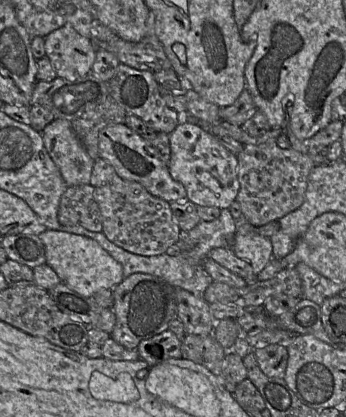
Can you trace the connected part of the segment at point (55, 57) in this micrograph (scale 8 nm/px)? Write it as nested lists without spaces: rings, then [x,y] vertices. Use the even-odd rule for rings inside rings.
[[[64,25],[44,37],[46,57],[57,77],[75,81],[91,73],[96,46],[71,25]]]

